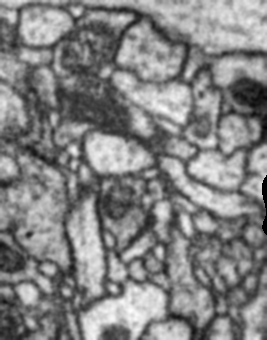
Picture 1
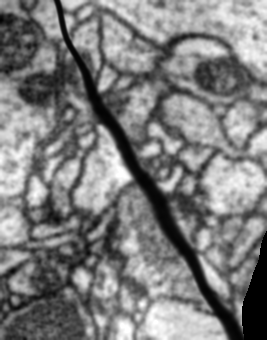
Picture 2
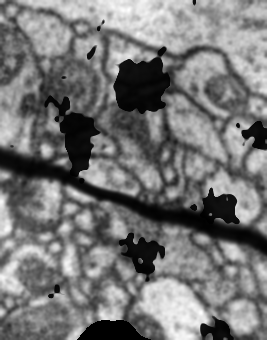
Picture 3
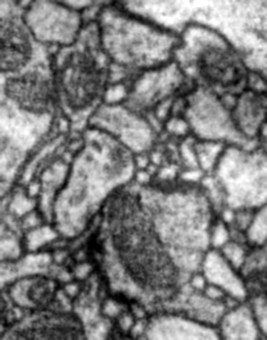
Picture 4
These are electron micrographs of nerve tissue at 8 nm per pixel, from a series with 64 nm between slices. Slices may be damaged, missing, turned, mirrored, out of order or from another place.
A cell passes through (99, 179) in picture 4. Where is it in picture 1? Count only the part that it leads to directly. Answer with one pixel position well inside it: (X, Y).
(109, 155)

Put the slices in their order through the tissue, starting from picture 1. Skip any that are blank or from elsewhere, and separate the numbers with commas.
1, 3, 2, 4

